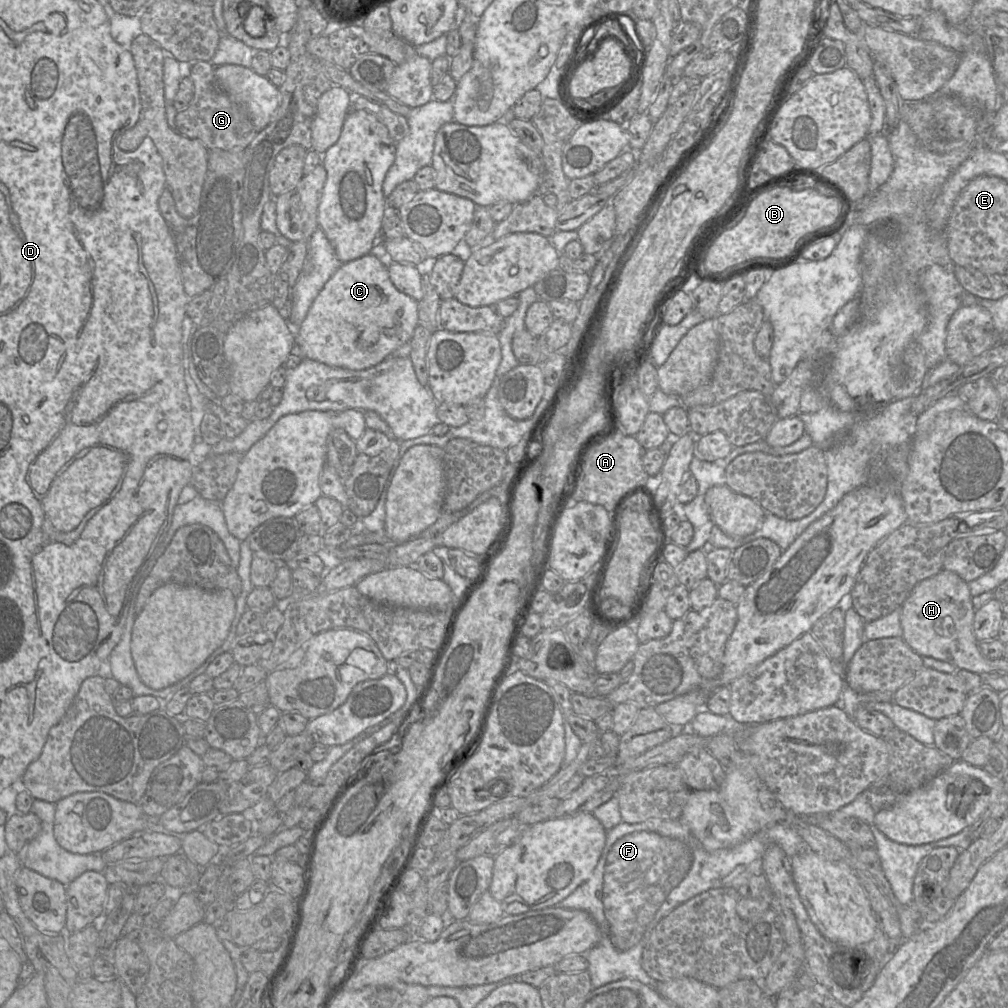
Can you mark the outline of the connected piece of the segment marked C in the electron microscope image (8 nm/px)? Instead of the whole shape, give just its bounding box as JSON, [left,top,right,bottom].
[295,253,418,370]

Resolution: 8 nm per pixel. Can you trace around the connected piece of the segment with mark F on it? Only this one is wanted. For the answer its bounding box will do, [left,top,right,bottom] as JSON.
[557,796,773,990]

